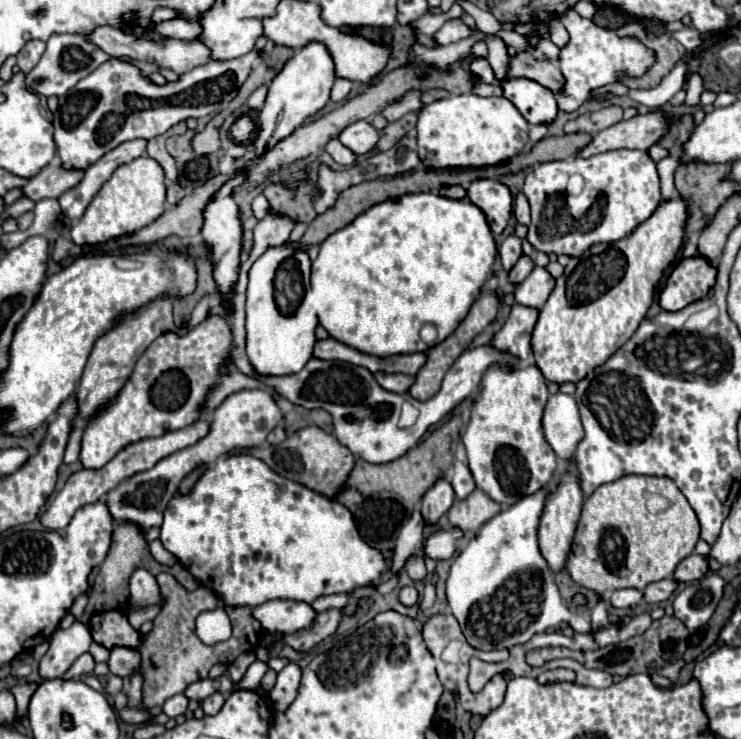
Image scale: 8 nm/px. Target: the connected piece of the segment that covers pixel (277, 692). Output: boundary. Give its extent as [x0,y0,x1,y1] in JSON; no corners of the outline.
[270,662,300,710]

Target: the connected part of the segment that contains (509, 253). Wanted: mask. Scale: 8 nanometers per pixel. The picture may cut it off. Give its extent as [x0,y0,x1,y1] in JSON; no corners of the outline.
[500,236,522,272]

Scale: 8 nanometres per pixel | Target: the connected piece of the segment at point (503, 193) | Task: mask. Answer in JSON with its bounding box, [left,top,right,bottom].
[468,180,512,234]

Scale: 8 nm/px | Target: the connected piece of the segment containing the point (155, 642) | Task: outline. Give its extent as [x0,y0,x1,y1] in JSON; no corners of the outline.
[138,572,262,708]

